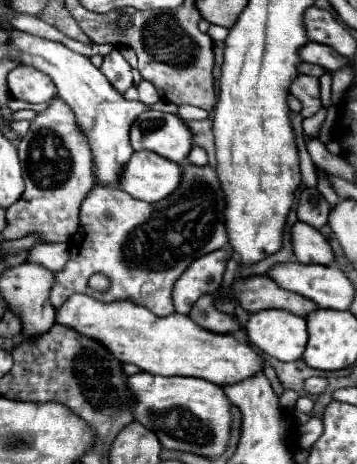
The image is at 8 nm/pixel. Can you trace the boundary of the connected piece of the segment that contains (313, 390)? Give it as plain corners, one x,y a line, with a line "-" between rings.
313,377
313,379
307,379
307,381
305,381
305,389
307,389
307,393
311,393
311,395
325,393
327,387
329,387
329,381
327,381
327,379
317,379
317,377

